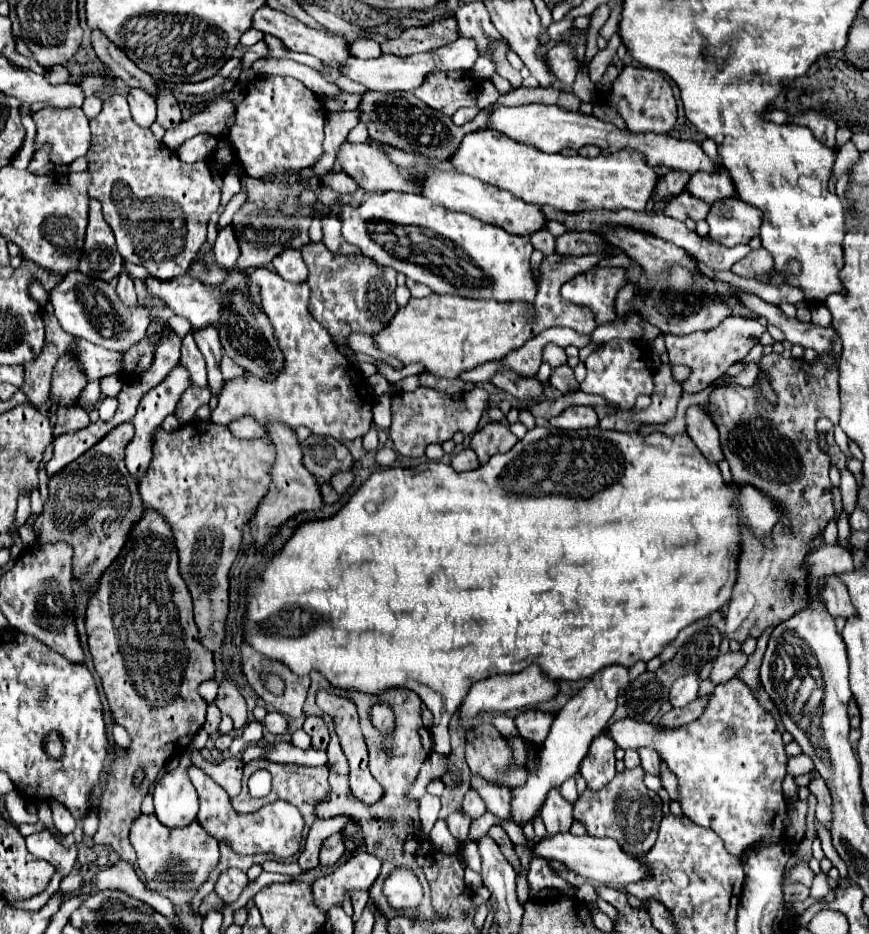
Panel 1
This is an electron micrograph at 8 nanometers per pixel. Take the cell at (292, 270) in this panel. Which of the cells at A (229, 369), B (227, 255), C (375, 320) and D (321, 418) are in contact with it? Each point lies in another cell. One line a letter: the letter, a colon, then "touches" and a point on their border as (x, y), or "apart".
A: apart
B: apart
C: touches (305, 264)
D: touches (288, 279)

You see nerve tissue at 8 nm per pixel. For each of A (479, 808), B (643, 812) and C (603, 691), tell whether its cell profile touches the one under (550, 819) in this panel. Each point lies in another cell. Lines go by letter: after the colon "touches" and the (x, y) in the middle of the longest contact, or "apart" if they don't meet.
A: apart
B: touches (572, 811)
C: touches (546, 797)

